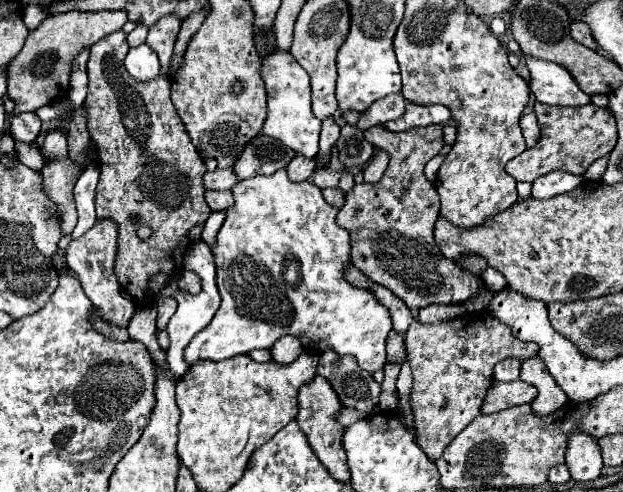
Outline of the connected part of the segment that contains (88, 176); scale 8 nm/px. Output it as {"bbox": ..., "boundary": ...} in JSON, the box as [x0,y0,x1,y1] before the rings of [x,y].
{"bbox":[71,162,99,238],"boundary":[[[91,162],[75,184],[75,206],[79,222],[71,232],[71,238],[83,236],[95,224],[95,188],[99,182],[99,166]]]}

